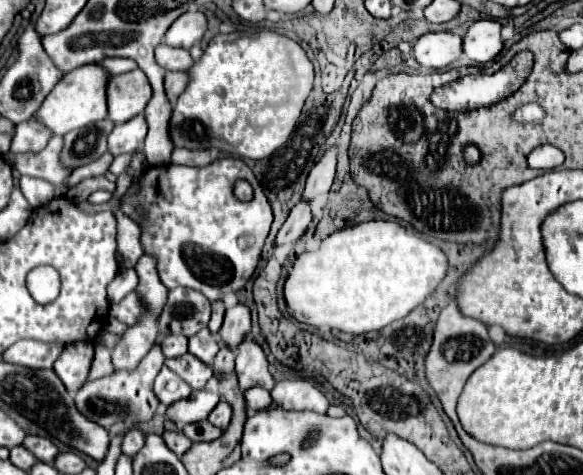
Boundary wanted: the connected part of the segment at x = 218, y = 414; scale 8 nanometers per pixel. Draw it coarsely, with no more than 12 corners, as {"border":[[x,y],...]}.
{"border":[[221,397],[211,411],[209,421],[225,429],[233,417],[233,409]]}

